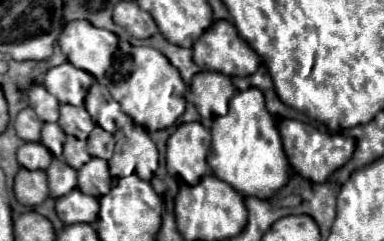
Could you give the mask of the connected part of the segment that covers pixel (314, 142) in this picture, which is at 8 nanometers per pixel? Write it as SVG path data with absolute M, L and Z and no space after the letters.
M280 120L278 130L280 130L280 136L282 136L284 152L288 156L290 166L300 176L304 176L306 180L312 180L312 182L326 182L332 172L336 172L340 166L344 166L350 160L350 156L354 152L354 146L356 146L354 138L346 138L346 136L340 136L340 134L332 136L328 132L318 132L316 128L310 128L308 124L298 122L298 120Z

